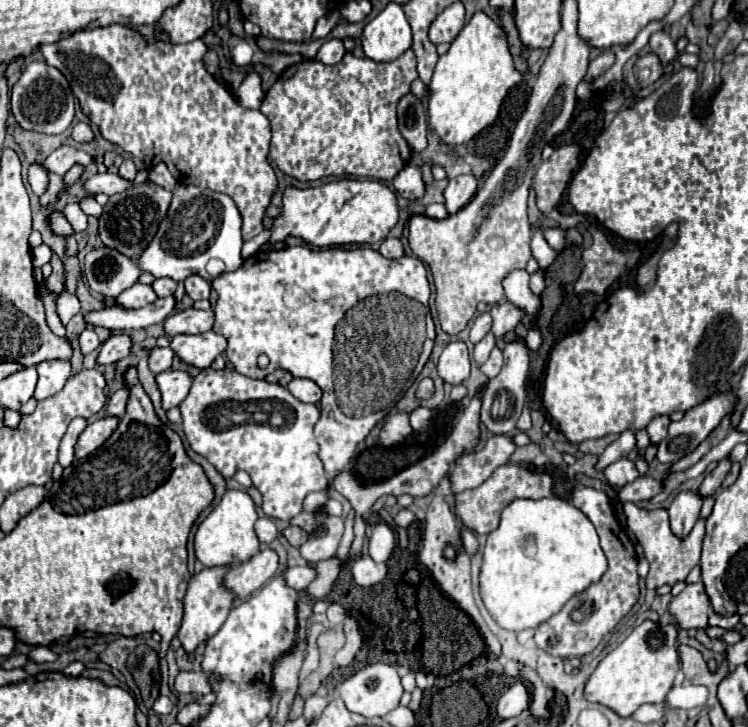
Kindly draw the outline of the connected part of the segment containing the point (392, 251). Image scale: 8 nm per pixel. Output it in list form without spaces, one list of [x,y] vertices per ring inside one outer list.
[[[393,237],[393,239],[385,239],[379,247],[379,253],[387,259],[397,259],[397,257],[403,257],[403,243],[401,239]]]

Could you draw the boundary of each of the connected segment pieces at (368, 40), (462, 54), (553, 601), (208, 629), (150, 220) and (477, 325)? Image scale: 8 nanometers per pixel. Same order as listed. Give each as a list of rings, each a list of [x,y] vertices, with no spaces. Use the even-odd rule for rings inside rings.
[[[389,3],[363,29],[363,51],[373,61],[393,61],[411,47],[411,27],[399,3]]]
[[[475,11],[463,31],[451,43],[451,49],[439,57],[429,83],[433,91],[427,101],[431,131],[447,145],[467,143],[497,119],[507,91],[521,79],[521,73],[517,73],[513,67],[507,33],[501,23],[493,21],[485,11]]]
[[[555,495],[543,499],[515,499],[503,509],[499,527],[487,535],[479,577],[481,599],[499,627],[517,633],[547,621],[569,601],[569,597],[587,589],[605,571],[607,559],[599,545],[597,531],[587,515],[581,513],[573,503]]]
[[[217,567],[217,569],[203,569],[199,575],[191,577],[189,581],[189,589],[187,595],[183,599],[185,603],[185,615],[181,621],[181,627],[177,631],[177,639],[181,641],[183,649],[187,653],[193,653],[199,645],[205,643],[205,639],[209,639],[211,635],[215,635],[215,631],[219,631],[219,627],[225,623],[227,613],[233,605],[233,595],[221,587],[221,577],[225,573],[227,567]]]
[[[147,181],[139,187],[131,187],[123,193],[117,193],[117,195],[111,195],[107,205],[103,207],[103,215],[99,217],[99,237],[101,237],[101,241],[107,247],[117,249],[119,253],[127,255],[129,259],[139,261],[141,253],[153,241],[153,237],[159,229],[159,223],[167,215],[171,195],[173,195],[171,191],[155,185],[153,181]]]
[[[485,311],[485,313],[481,313],[481,315],[473,321],[471,331],[469,331],[469,339],[471,339],[473,343],[477,343],[479,339],[483,339],[483,335],[487,335],[489,329],[491,329],[491,315]]]

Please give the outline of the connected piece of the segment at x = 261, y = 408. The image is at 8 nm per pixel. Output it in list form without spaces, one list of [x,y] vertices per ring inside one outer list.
[[[203,369],[191,385],[189,395],[179,405],[183,415],[183,429],[191,443],[191,449],[211,461],[217,471],[221,471],[227,479],[233,477],[237,469],[245,469],[251,475],[253,485],[263,495],[263,511],[269,517],[291,521],[303,511],[303,499],[311,491],[321,491],[329,485],[329,479],[323,471],[323,463],[319,459],[319,445],[313,435],[313,425],[319,419],[317,405],[301,403],[295,399],[285,387],[257,381],[237,373],[235,369]]]

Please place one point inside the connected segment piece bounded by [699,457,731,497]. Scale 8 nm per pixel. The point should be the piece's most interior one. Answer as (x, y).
(713, 481)

